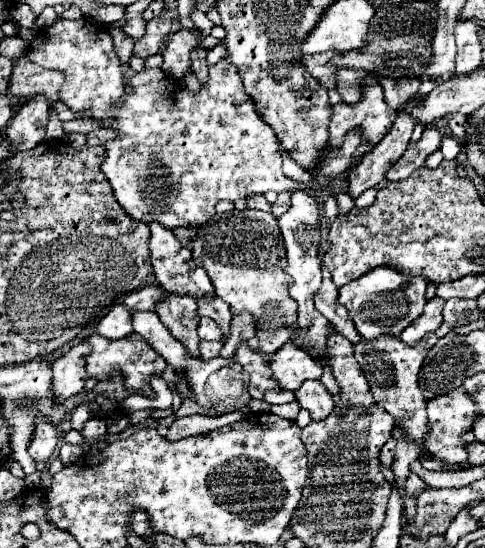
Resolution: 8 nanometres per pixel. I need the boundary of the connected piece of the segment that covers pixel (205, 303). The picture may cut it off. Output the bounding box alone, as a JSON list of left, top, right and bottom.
[198,297,232,341]

